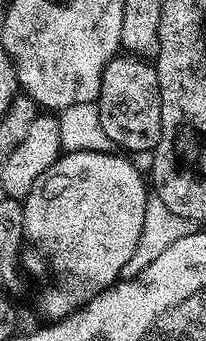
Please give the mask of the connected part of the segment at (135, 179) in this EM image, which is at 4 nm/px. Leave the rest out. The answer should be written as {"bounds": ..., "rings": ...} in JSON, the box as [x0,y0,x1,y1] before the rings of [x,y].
{"bounds":[21,151,151,322],"rings":[[[113,151],[65,153],[58,157],[51,168],[43,171],[39,179],[35,179],[31,191],[23,198],[21,210],[25,241],[33,244],[34,255],[49,272],[49,286],[41,293],[41,309],[49,316],[46,318],[50,322],[71,316],[74,311],[95,299],[95,295],[117,284],[123,267],[135,254],[144,229],[144,215],[151,193],[146,178],[145,181],[141,178],[140,171],[128,159],[128,156]]]}

